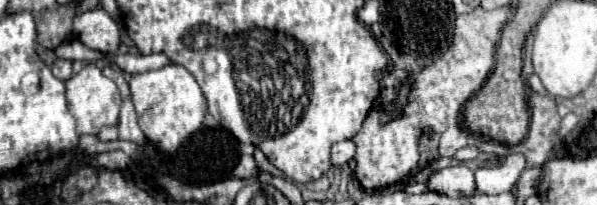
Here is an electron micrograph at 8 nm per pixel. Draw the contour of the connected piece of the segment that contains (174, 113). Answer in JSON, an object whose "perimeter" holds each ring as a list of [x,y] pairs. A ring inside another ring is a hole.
{"perimeter":[[[167,64],[159,70],[135,74],[131,76],[129,86],[131,100],[139,116],[139,126],[163,158],[173,156],[183,144],[183,140],[187,140],[191,134],[203,128],[207,116],[207,100],[193,74],[183,66]]]}

